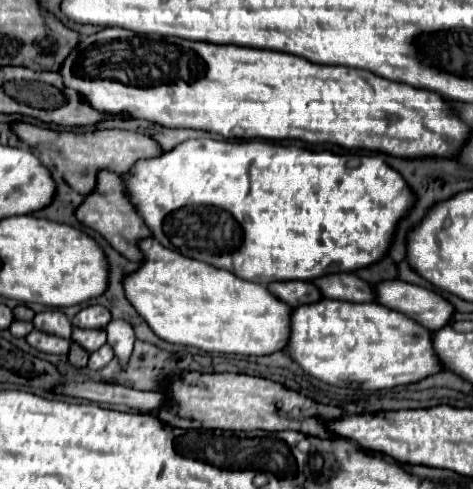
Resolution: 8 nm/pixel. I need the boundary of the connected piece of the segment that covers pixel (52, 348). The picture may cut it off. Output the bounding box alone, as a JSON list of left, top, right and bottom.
[27,330,69,354]

